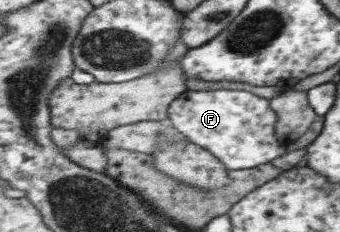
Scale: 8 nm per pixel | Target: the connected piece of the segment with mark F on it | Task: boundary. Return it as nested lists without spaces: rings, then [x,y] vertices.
[[[239,87],[232,90],[192,91],[187,90],[174,100],[169,108],[169,124],[180,131],[190,142],[208,149],[219,157],[229,171],[247,170],[272,162],[287,152],[287,146],[277,137],[277,112],[271,107],[271,100]]]

